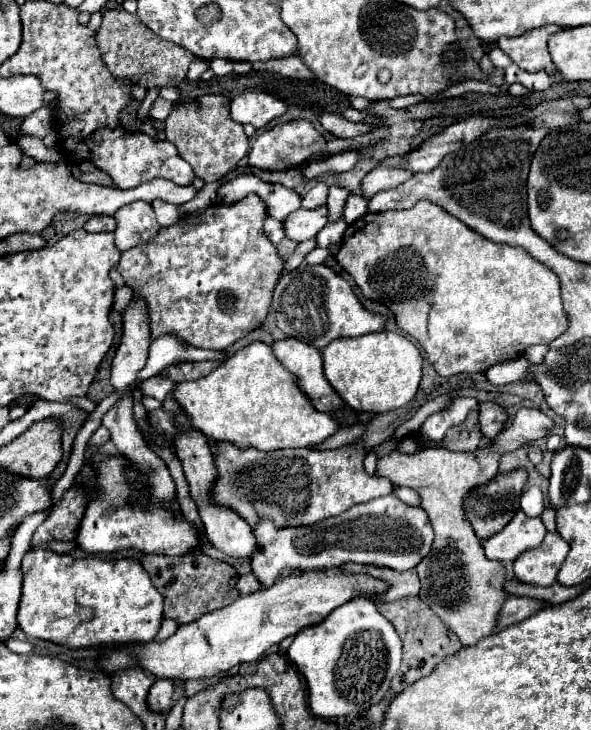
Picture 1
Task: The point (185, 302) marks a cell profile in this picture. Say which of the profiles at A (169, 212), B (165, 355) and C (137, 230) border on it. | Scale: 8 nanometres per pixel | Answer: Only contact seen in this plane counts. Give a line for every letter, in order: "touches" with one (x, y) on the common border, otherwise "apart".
A: touches (170, 225)
B: touches (185, 343)
C: touches (142, 242)

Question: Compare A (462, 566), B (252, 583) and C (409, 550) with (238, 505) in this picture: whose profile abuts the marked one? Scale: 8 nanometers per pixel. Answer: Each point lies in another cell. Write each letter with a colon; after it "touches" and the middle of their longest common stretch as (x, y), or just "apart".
A: touches (384, 477)
B: apart
C: touches (321, 521)

